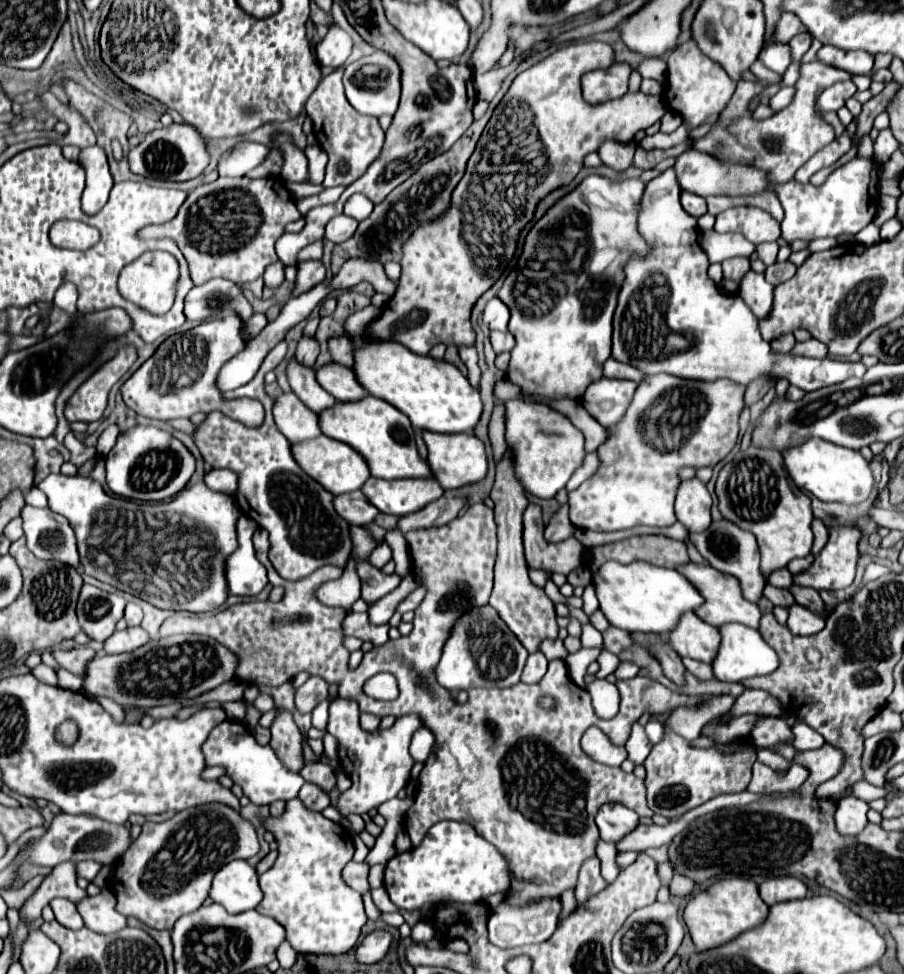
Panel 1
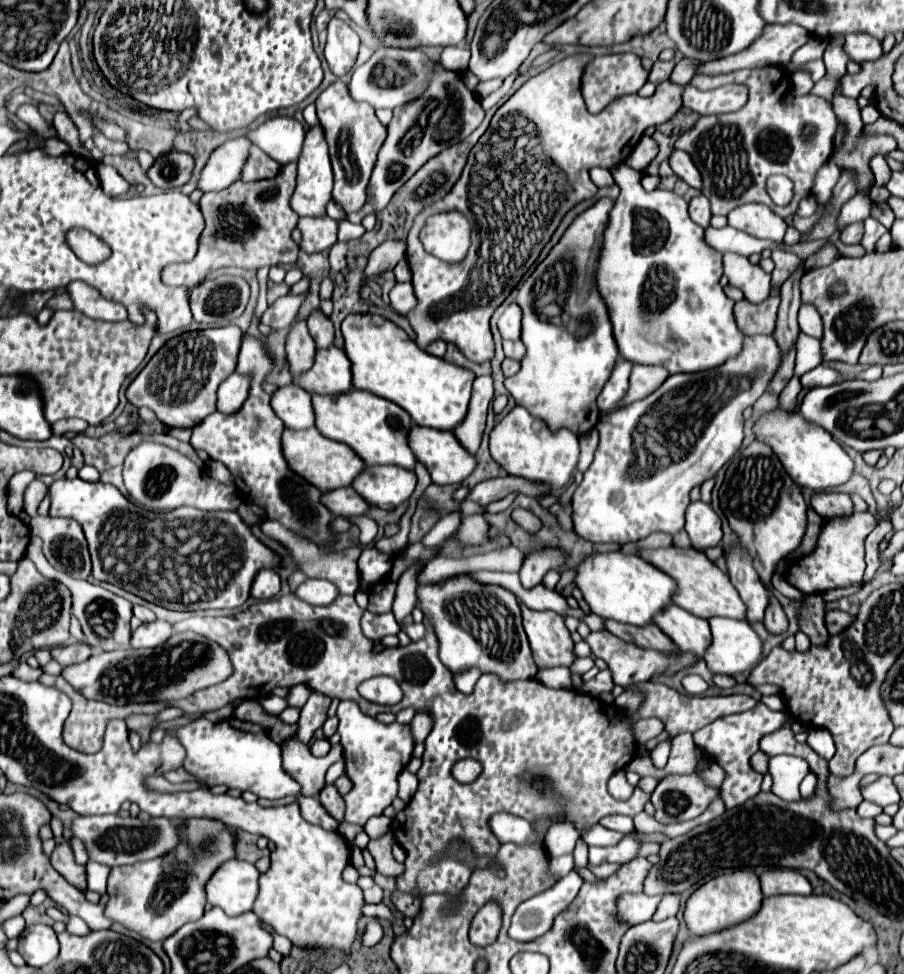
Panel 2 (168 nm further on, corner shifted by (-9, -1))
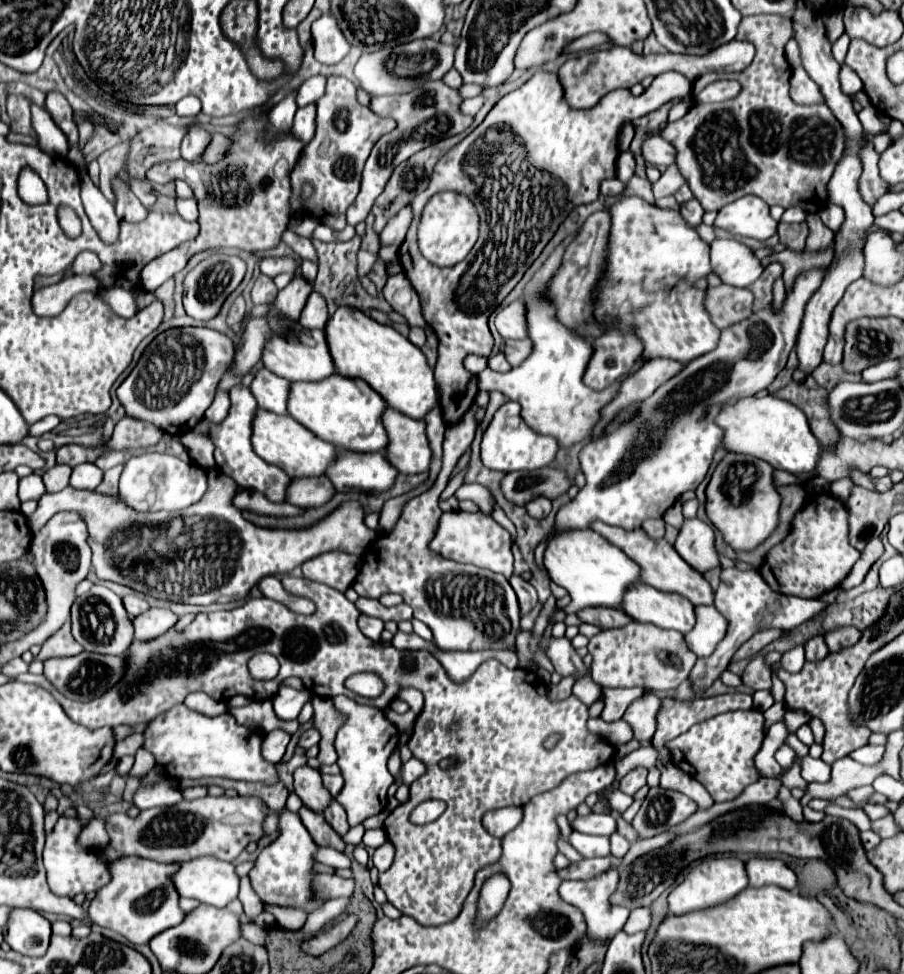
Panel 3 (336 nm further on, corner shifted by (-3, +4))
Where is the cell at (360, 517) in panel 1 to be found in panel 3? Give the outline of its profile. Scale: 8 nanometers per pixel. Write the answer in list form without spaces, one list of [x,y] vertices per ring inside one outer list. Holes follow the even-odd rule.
[[[309,477],[309,479],[293,479],[293,485],[287,489],[287,503],[299,507],[321,507],[329,503],[335,495],[333,483],[329,477]]]

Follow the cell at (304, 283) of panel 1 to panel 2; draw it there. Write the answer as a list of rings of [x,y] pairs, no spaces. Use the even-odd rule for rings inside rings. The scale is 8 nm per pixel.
[[[305,294],[279,298],[275,304],[271,304],[265,310],[265,314],[261,316],[261,322],[267,324],[275,332],[283,330],[283,328],[289,328],[297,318],[297,312],[299,312],[299,306],[301,306],[303,298],[305,298]]]

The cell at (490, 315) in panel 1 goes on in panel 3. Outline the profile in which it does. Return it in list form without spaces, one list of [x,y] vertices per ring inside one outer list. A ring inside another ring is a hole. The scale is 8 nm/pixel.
[[[521,299],[513,301],[505,309],[501,309],[495,317],[495,327],[501,337],[505,339],[525,339],[527,325],[525,325],[525,303]]]

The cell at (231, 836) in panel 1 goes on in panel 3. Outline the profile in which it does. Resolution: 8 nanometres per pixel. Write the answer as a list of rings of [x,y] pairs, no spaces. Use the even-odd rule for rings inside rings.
[[[133,855],[109,861],[109,871],[113,873],[111,881],[97,891],[89,905],[89,917],[93,923],[121,933],[133,945],[143,945],[157,933],[175,927],[185,919],[187,913],[179,907],[179,895],[173,883],[179,863],[167,865]]]

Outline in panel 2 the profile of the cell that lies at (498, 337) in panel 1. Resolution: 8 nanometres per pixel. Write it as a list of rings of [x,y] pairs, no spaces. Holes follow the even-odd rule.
[[[503,340],[503,350],[505,350],[505,356],[507,358],[513,358],[513,360],[521,360],[523,354],[525,354],[525,346],[523,342],[511,342],[511,340]]]

